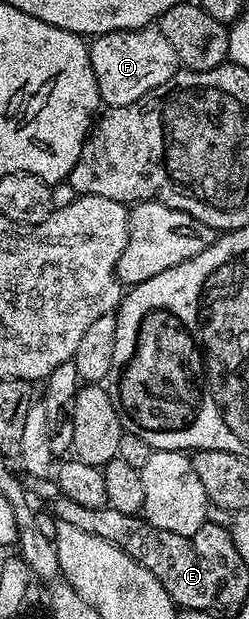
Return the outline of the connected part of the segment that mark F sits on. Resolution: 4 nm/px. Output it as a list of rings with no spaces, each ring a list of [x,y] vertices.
[[[156,25],[98,34],[89,42],[89,55],[95,84],[99,84],[99,96],[106,107],[136,104],[159,84],[167,84],[179,69],[175,48],[171,48],[167,36]]]

